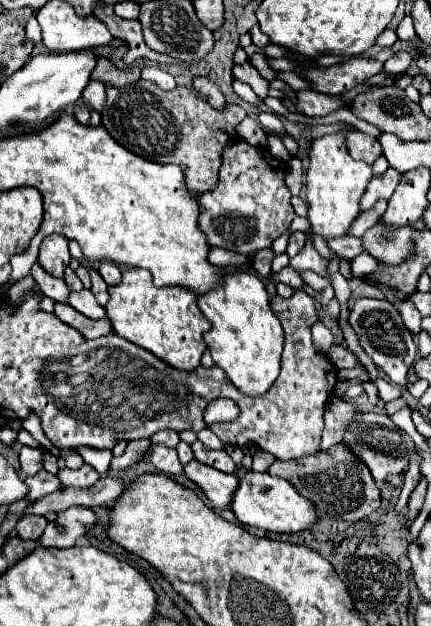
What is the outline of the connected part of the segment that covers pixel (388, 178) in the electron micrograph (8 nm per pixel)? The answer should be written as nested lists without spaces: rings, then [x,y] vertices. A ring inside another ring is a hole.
[[[388,168],[384,174],[374,176],[374,178],[370,180],[368,188],[366,188],[366,194],[364,194],[362,200],[360,200],[362,212],[368,210],[368,208],[372,208],[374,202],[380,200],[380,198],[390,200],[392,192],[394,192],[396,184],[402,180],[402,176],[404,176],[404,174],[402,174],[402,172],[394,172],[394,168]]]

